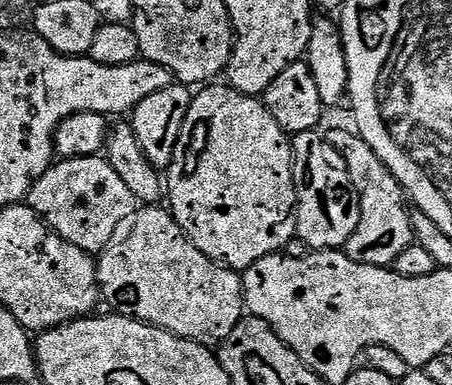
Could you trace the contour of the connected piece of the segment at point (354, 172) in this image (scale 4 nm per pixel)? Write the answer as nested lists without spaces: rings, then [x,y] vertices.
[[[334,128],[325,133],[326,141],[338,151],[340,158],[344,158],[352,186],[356,186],[360,198],[360,222],[352,238],[348,238],[344,251],[348,258],[352,258],[352,262],[390,268],[396,258],[400,258],[400,254],[404,254],[404,250],[408,250],[408,246],[414,243],[408,197],[388,166],[376,158],[372,146],[368,146],[368,142],[364,142],[357,131],[347,128]]]

